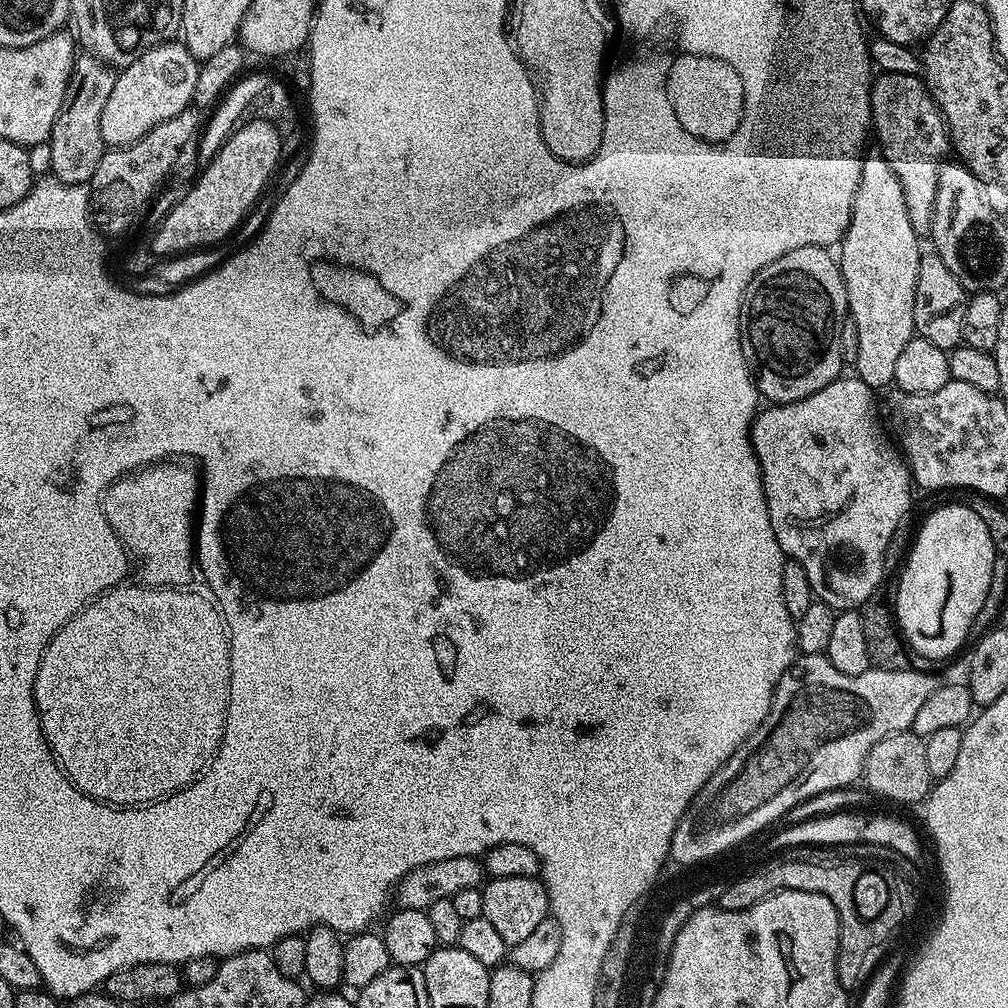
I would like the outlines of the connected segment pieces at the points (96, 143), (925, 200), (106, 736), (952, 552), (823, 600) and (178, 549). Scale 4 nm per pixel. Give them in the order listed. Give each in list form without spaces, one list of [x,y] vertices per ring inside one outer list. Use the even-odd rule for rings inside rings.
[[[87,54],[77,55],[64,105],[54,122],[52,137],[46,145],[48,164],[52,167],[51,175],[63,184],[87,185],[94,170],[98,170],[98,162],[102,162],[106,151],[100,125],[102,110],[106,107],[106,101],[110,99],[110,90],[114,90],[115,81],[113,69],[101,60]]]
[[[880,72],[872,81],[870,90],[870,110],[872,111],[871,127],[874,136],[880,139],[879,151],[884,161],[896,171],[906,194],[906,214],[910,214],[910,226],[914,226],[916,235],[924,238],[931,233],[934,218],[934,198],[938,194],[938,174],[941,164],[945,163],[947,152],[950,152],[948,124],[944,115],[928,92],[928,85],[919,75],[890,74]]]
[[[118,586],[109,588],[57,632],[42,654],[42,662],[38,666],[34,698],[44,740],[72,785],[101,804],[119,800],[148,800],[148,796],[160,796],[160,792],[168,792],[168,788],[180,788],[180,784],[184,784],[184,780],[188,780],[188,776],[192,776],[192,772],[204,764],[208,746],[220,740],[224,695],[230,694],[230,650],[222,612],[208,608],[208,600],[192,600],[192,609],[196,609],[196,612],[180,612],[180,608],[184,608],[183,604],[187,604],[187,601],[180,600],[172,600],[172,608],[176,608],[176,612],[164,612],[164,616],[148,612],[148,608],[160,608],[160,600],[164,600],[164,608],[168,608],[168,600],[172,600],[172,596],[160,596],[160,592],[122,592]]]
[[[967,503],[944,504],[941,508],[936,508],[924,520],[924,525],[916,532],[916,541],[912,544],[912,549],[908,552],[908,561],[904,564],[904,573],[900,576],[900,585],[896,588],[896,600],[894,599],[894,611],[896,613],[897,625],[911,651],[920,656],[925,656],[928,660],[944,660],[947,656],[952,656],[968,640],[968,635],[972,632],[972,623],[975,625],[980,618],[980,611],[986,602],[986,594],[992,585],[992,575],[994,566],[998,562],[998,546],[990,538],[990,530],[986,530],[986,522],[974,514],[974,510],[968,508]]]
[[[855,374],[841,375],[840,379],[830,382],[818,394],[810,394],[810,398],[802,398],[798,402],[789,404],[772,404],[768,409],[757,411],[756,419],[752,421],[752,449],[760,463],[762,482],[764,483],[764,497],[770,514],[770,526],[774,526],[774,538],[778,538],[778,546],[782,546],[785,557],[797,560],[806,570],[806,578],[810,578],[813,597],[821,604],[828,604],[837,610],[856,610],[861,604],[873,599],[877,595],[876,587],[884,576],[884,559],[888,556],[888,547],[912,504],[912,490],[914,481],[912,473],[908,471],[908,461],[904,459],[899,447],[884,433],[880,420],[876,417],[876,400],[874,390],[866,382],[862,382]]]
[[[161,462],[148,465],[127,476],[120,477],[102,497],[102,511],[108,519],[112,532],[119,538],[124,547],[146,551],[171,550],[174,554],[194,552],[194,517],[198,512],[198,497],[201,481],[195,469],[188,469],[180,462]]]

